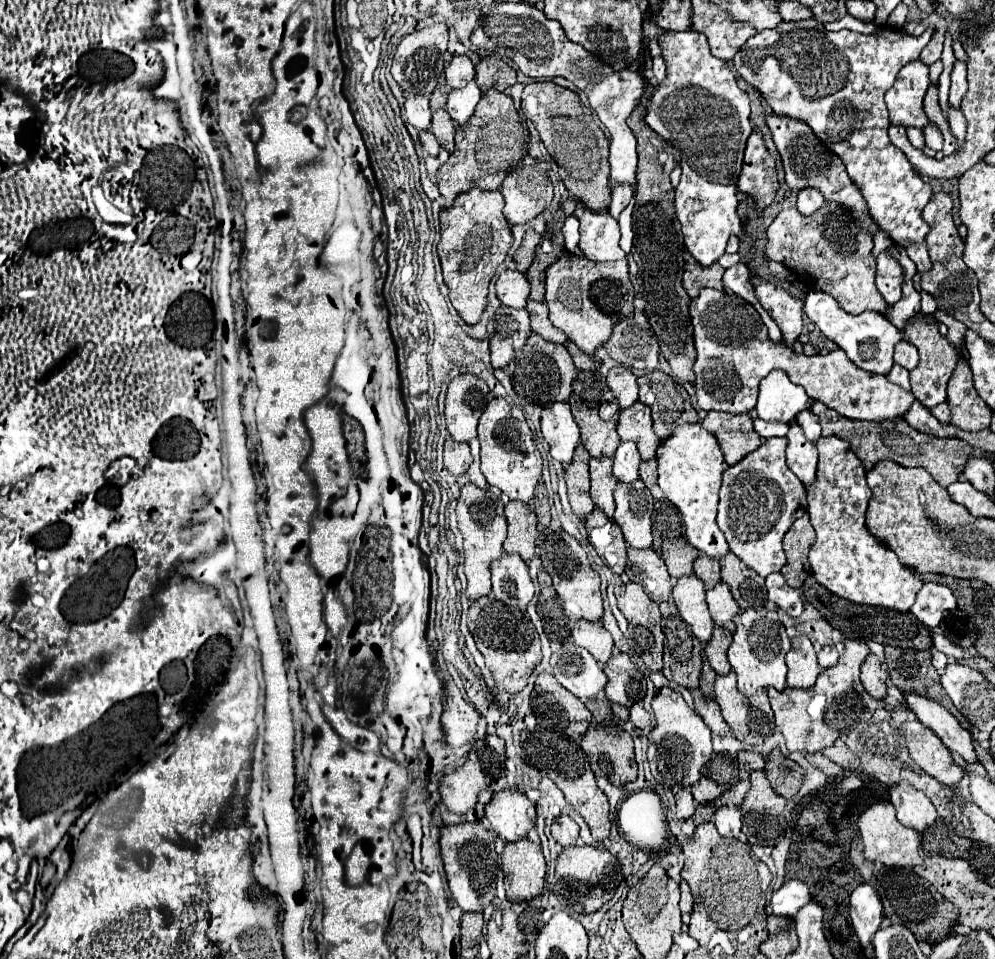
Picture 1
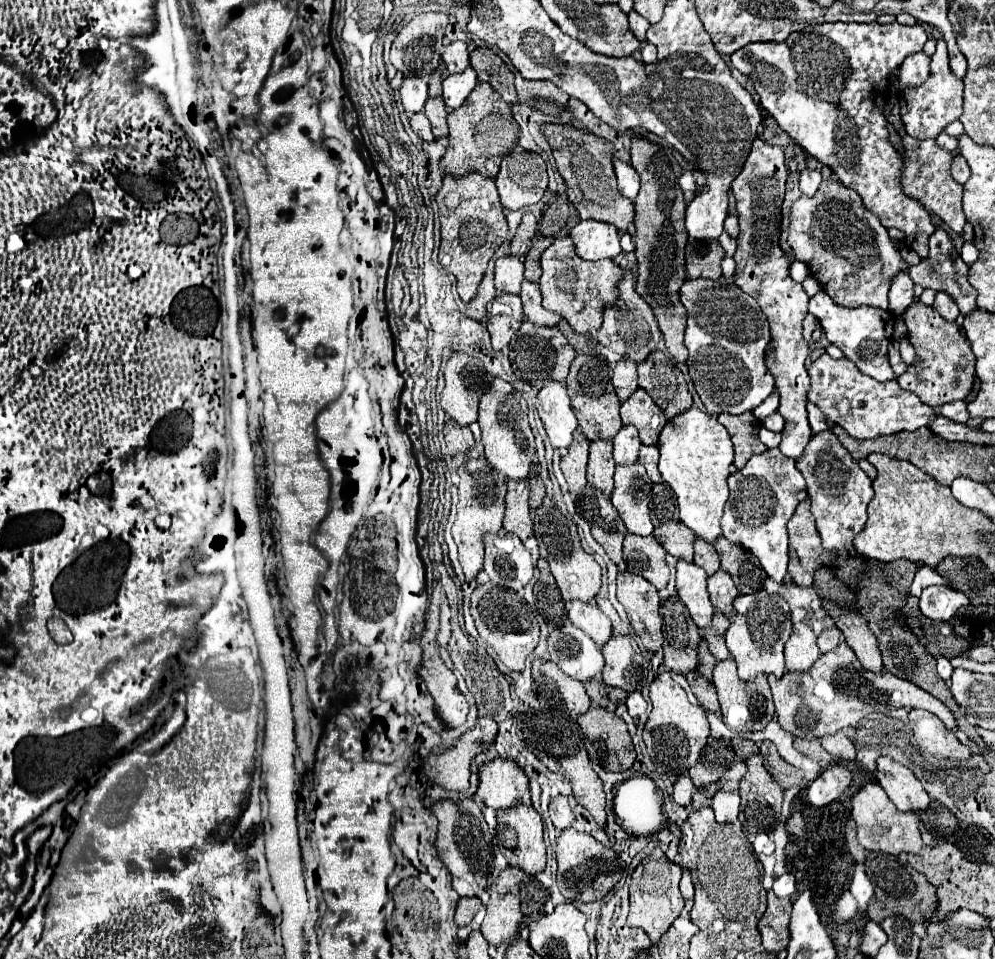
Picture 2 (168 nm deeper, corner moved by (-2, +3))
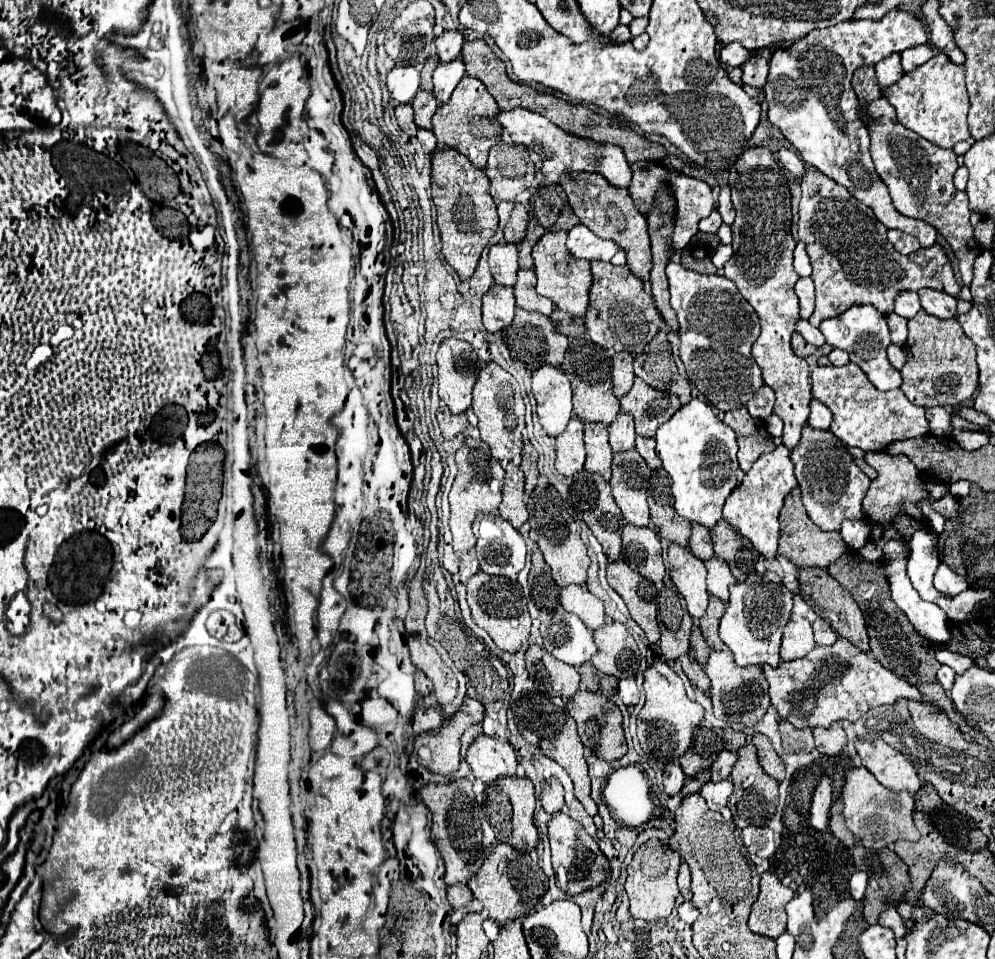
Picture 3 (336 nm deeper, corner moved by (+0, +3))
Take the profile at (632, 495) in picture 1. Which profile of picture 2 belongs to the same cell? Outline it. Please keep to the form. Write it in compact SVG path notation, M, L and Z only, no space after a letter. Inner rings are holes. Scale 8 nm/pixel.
M641 463L617 465L615 469L615 491L611 501L619 511L625 527L633 535L647 537L653 533L649 519L649 501L651 501L651 479L645 473Z

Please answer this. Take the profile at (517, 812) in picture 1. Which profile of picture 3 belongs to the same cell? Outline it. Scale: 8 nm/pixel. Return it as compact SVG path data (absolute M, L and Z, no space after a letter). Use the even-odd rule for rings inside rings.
M483 733L469 745L465 761L473 769L473 775L485 785L499 777L515 775L517 769L517 757L511 743L497 737L487 737Z

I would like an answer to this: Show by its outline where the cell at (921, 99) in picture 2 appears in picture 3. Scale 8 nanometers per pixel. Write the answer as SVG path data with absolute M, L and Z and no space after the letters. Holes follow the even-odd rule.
M945 53L933 55L927 63L919 65L919 69L905 73L895 85L883 87L881 91L895 107L897 119L937 147L953 147L957 141L971 137L967 129L969 97L965 89L965 67L955 65Z

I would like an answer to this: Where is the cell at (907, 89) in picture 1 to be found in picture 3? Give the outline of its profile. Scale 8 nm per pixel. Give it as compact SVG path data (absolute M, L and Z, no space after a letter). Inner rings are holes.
M917 45L917 47L909 47L901 53L901 65L903 65L903 71L911 71L915 67L919 67L921 63L925 63L929 57L933 55L931 51L931 45Z

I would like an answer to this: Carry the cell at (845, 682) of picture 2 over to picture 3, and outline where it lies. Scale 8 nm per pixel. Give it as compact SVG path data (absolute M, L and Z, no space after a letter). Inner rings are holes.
M839 637L831 647L815 647L807 657L779 663L777 667L763 665L763 671L765 671L765 679L769 683L771 703L775 705L779 717L799 729L801 727L811 727L811 729L813 727L829 727L833 721L841 721L841 719L857 721L869 709L879 707L879 705L893 705L901 697L921 701L921 693L913 685L909 685L907 681L893 675L875 657L871 657L869 653L863 653L861 649L857 649L843 637Z

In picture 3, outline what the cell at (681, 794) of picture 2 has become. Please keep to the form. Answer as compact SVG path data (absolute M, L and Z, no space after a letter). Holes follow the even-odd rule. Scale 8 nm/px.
M669 761L663 769L663 783L665 783L665 793L667 795L677 795L683 787L685 773L681 771L679 761Z

